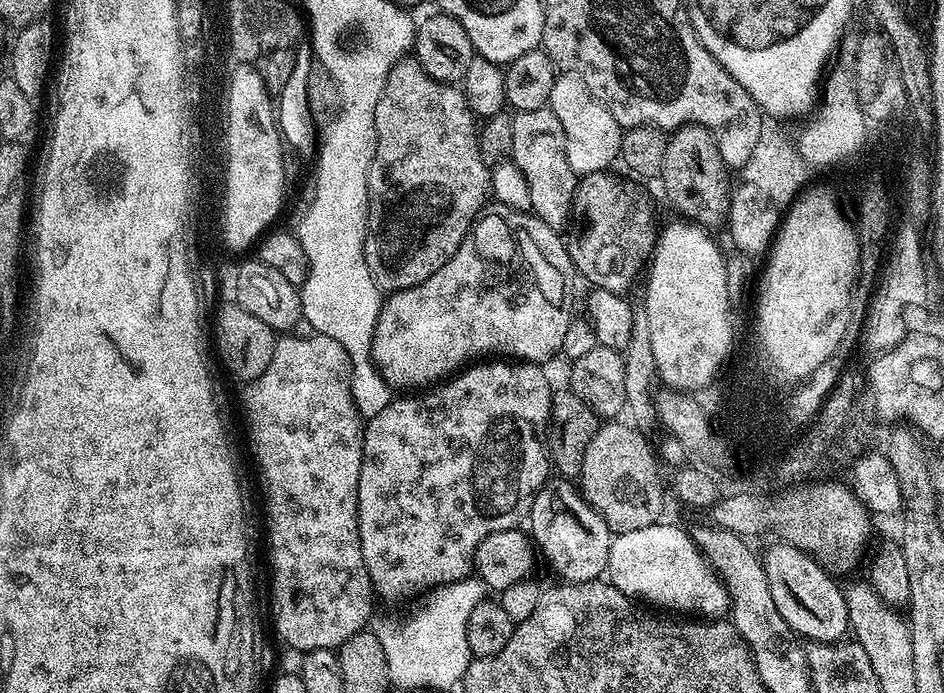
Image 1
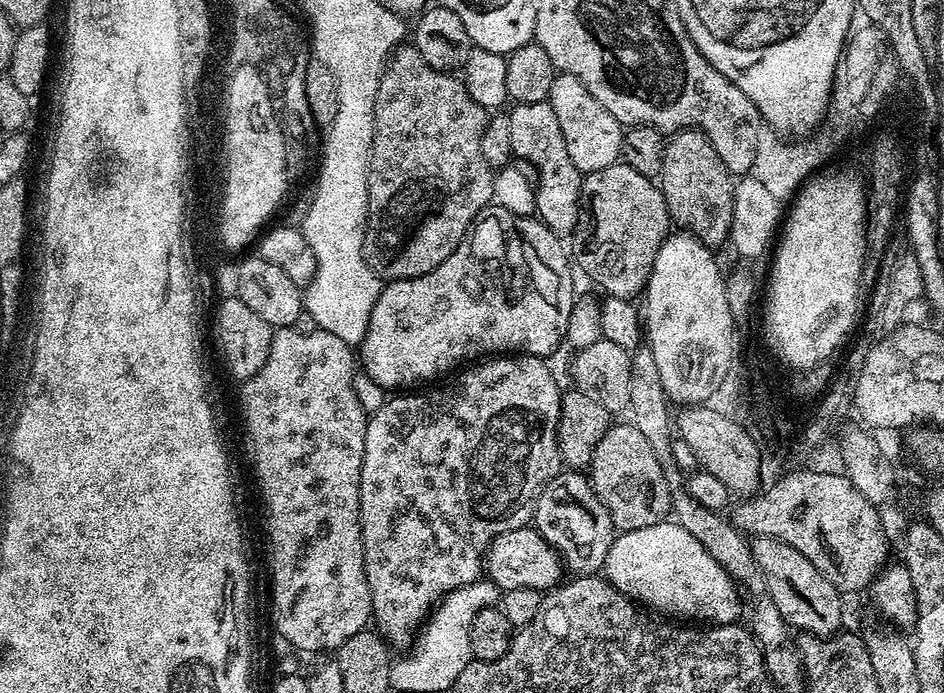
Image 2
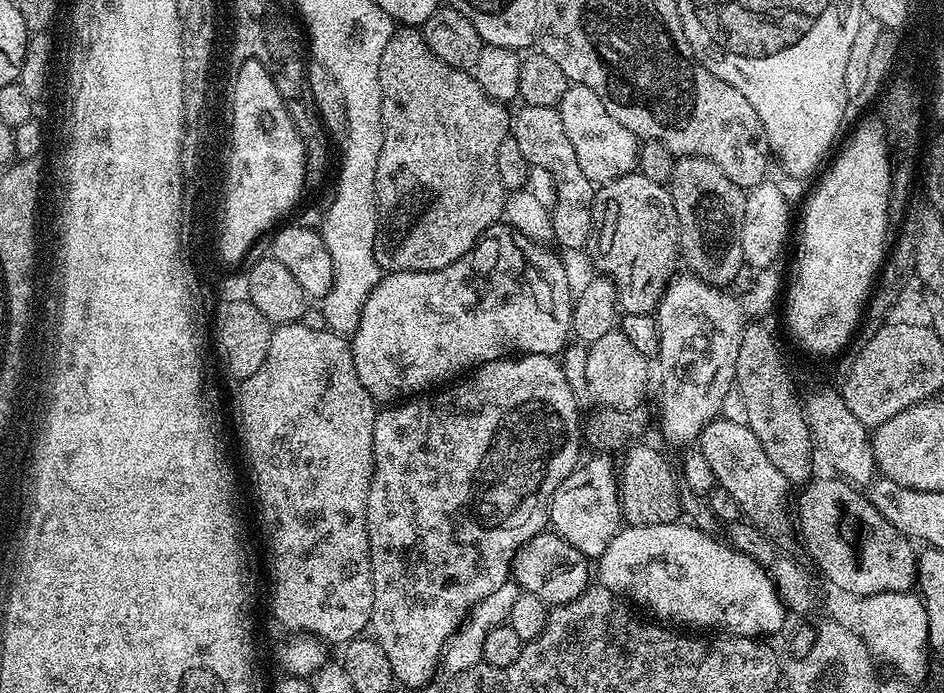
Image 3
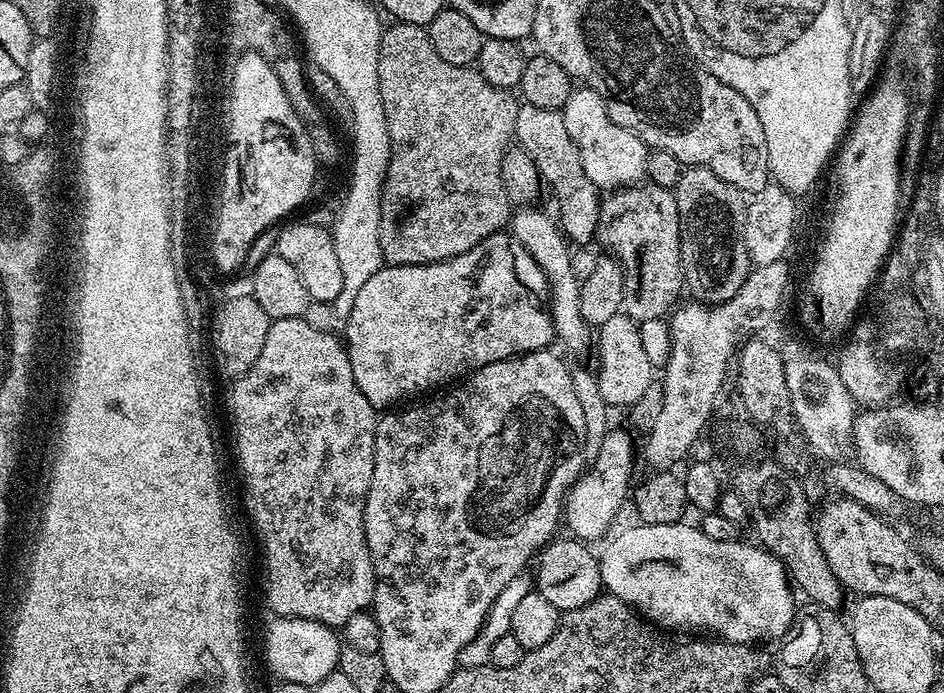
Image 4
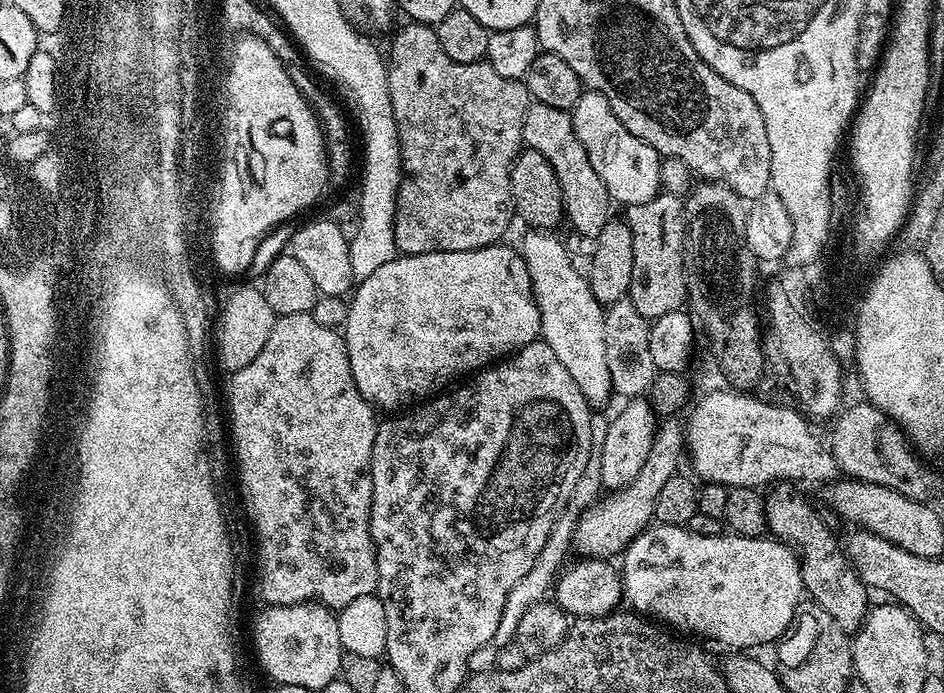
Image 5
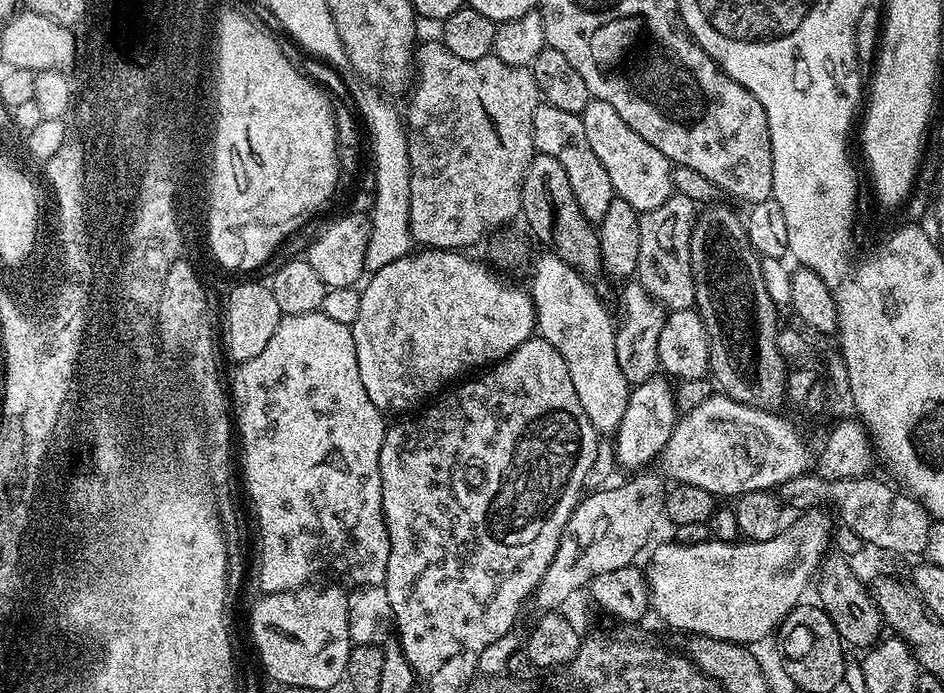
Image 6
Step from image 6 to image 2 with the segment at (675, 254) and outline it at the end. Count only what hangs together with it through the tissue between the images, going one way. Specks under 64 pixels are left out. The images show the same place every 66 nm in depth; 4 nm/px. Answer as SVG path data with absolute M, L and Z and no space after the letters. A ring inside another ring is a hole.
M617 162L600 172L589 172L584 176L582 211L574 233L574 240L580 243L576 248L576 256L574 252L575 263L578 268L580 263L581 270L598 287L605 288L608 296L635 301L636 295L639 297L647 288L655 256L673 228L672 215L668 213L666 198L660 193L659 187L651 179L638 174L628 163Z

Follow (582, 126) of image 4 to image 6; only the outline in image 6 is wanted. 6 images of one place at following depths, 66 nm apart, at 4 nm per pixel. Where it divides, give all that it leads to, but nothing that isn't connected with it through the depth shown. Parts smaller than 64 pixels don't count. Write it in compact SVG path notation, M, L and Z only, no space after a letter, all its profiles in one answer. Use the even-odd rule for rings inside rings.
M589 99L584 111L579 113L579 118L585 127L586 139L594 149L598 162L602 162L606 174L610 174L610 186L619 199L630 202L636 212L642 213L662 206L662 202L672 196L672 161L662 154L662 150L658 150L658 146L650 146L642 134L634 134L634 130L622 122L618 110L610 106L610 102Z

